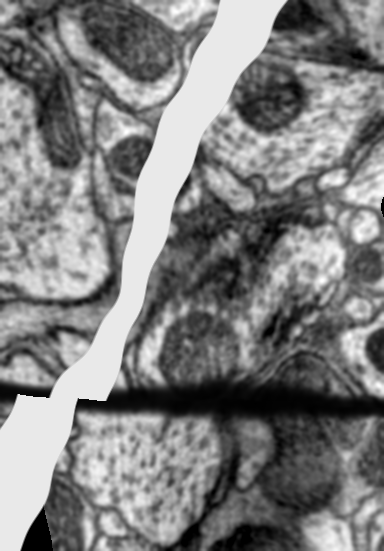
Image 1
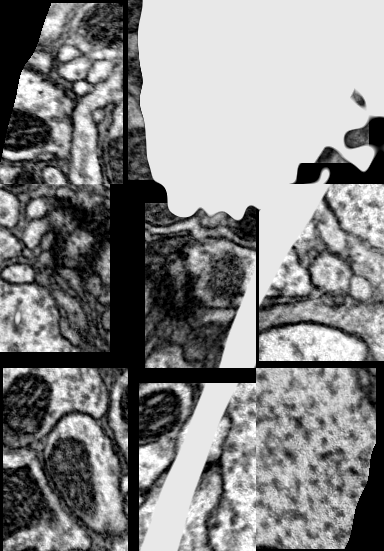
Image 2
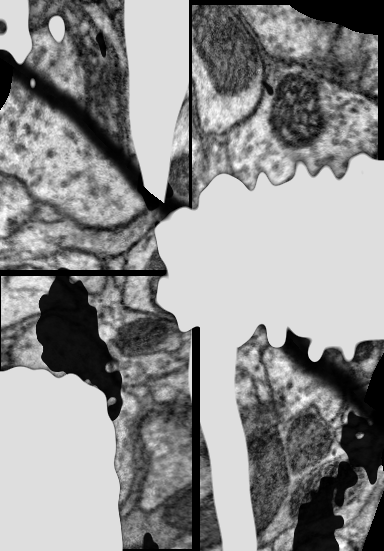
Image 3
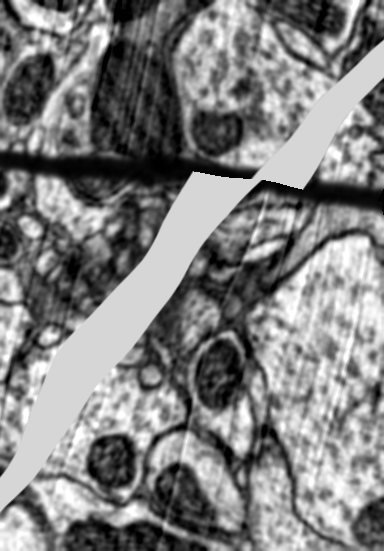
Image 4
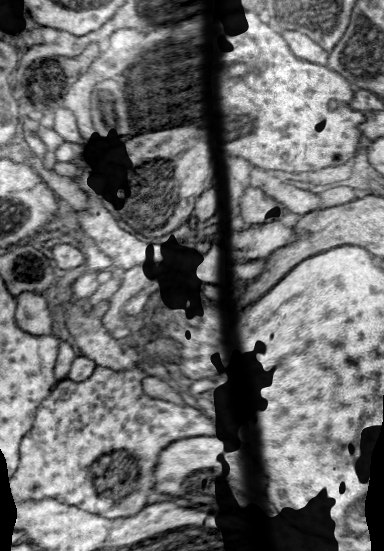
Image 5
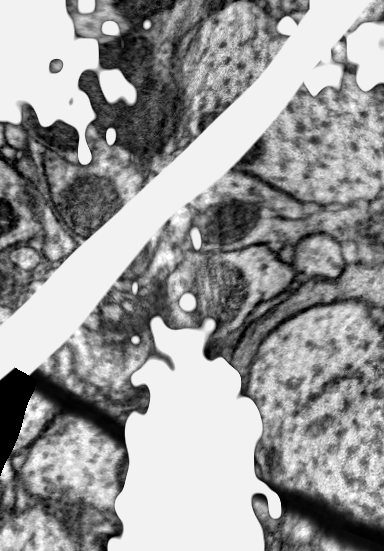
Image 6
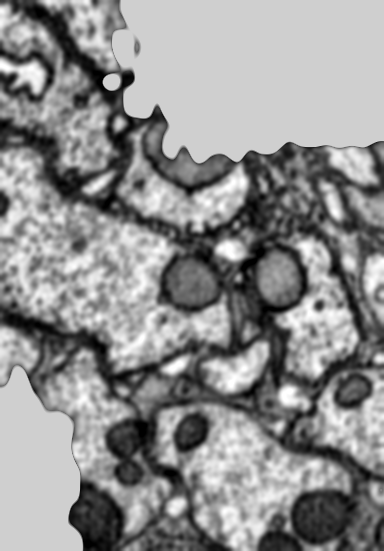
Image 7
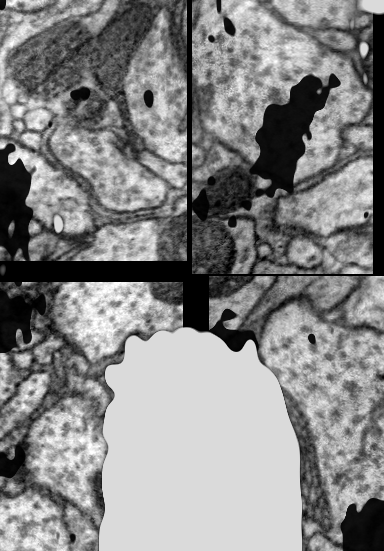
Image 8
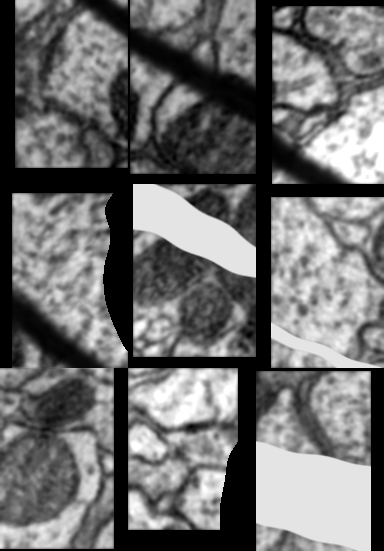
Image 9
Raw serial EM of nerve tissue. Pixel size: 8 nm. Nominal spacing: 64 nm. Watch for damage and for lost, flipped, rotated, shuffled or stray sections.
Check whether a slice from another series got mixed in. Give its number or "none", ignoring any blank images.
7

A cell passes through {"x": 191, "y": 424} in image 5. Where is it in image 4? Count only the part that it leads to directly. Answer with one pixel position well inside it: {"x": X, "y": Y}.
{"x": 95, "y": 427}

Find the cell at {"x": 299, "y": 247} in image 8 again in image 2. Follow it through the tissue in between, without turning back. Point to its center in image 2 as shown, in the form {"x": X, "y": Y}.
{"x": 330, "y": 274}

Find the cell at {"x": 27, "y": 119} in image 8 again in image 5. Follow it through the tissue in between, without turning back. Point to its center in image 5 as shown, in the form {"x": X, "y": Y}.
{"x": 66, "y": 123}

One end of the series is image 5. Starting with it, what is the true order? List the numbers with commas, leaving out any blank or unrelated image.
5, 4, 2, 6, 1, 3, 9, 8

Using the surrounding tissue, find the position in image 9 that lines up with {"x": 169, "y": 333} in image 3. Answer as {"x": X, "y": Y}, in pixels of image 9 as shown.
{"x": 36, "y": 416}

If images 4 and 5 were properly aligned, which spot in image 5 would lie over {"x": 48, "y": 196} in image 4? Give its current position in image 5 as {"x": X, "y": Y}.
{"x": 90, "y": 224}

